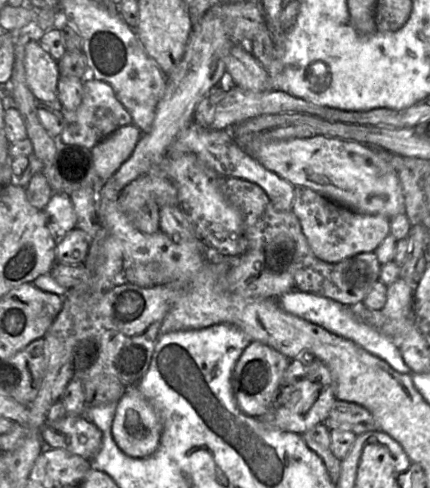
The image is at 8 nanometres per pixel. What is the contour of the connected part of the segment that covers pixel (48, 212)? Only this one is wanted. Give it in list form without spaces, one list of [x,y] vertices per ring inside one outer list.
[[[53,192],[43,211],[46,225],[56,240],[76,227],[77,216],[69,194]]]

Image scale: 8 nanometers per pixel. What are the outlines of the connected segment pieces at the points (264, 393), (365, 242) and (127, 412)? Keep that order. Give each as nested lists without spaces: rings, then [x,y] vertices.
[[[251,341],[237,360],[231,375],[231,388],[239,410],[250,417],[262,417],[268,410],[290,360],[273,348]]]
[[[301,185],[294,186],[292,210],[314,255],[328,263],[338,263],[364,252],[375,252],[390,234],[390,218],[354,212]]]
[[[137,385],[127,386],[125,394],[117,402],[112,423],[112,436],[118,447],[133,458],[146,458],[159,447],[162,435],[160,415],[151,402],[137,388]]]

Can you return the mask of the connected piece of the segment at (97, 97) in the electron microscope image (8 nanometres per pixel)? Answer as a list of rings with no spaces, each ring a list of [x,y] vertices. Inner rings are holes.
[[[87,78],[83,82],[83,97],[79,107],[72,112],[63,111],[65,125],[60,135],[66,145],[76,145],[87,149],[120,127],[133,124],[132,117],[116,97],[113,89],[104,81]]]

